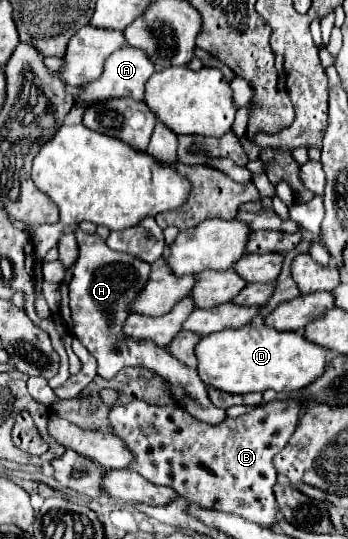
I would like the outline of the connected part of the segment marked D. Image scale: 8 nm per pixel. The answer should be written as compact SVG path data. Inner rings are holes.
M265 324L251 328L235 328L235 330L223 330L217 334L203 336L199 344L195 346L195 356L197 356L197 372L199 378L207 388L215 388L221 392L229 394L249 394L249 392L265 392L265 390L275 390L275 392L295 392L311 384L315 378L319 378L327 366L327 350L305 340L301 332L277 332L275 328L269 328Z

